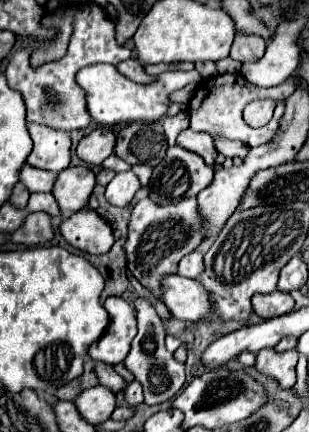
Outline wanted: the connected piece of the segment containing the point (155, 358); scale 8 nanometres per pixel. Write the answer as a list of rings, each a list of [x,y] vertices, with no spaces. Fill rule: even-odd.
[[[138,297],[134,301],[134,309],[136,309],[136,317],[138,317],[138,335],[132,341],[132,349],[130,349],[124,365],[142,383],[142,387],[144,387],[144,401],[148,405],[160,405],[160,403],[170,401],[182,389],[182,385],[186,381],[184,363],[178,363],[174,359],[174,355],[166,349],[166,345],[164,345],[166,329],[164,329],[162,319],[158,317],[154,305],[148,299]]]

